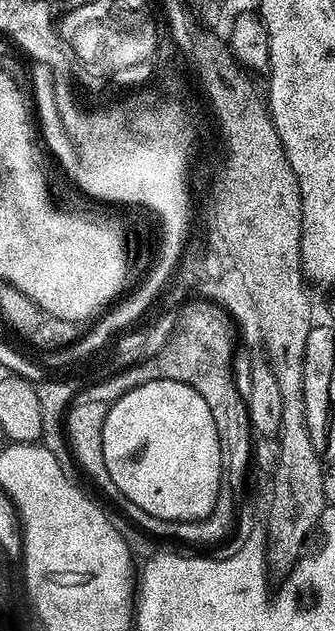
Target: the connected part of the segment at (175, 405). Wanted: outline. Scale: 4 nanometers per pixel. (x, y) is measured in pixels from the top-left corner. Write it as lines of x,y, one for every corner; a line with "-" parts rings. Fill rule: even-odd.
170,379
150,381
126,391
118,400
111,402
107,406
102,423
102,459
106,463
106,471
110,471
110,479
114,479
116,493
120,497
130,499
130,503
142,507
142,511
167,521
203,521
212,514
212,508
220,490
220,474
222,472
218,429
214,427
214,415
210,415
210,407
207,406
206,399
202,399
202,395
198,395
198,391
187,383
178,383
176,380
171,381

